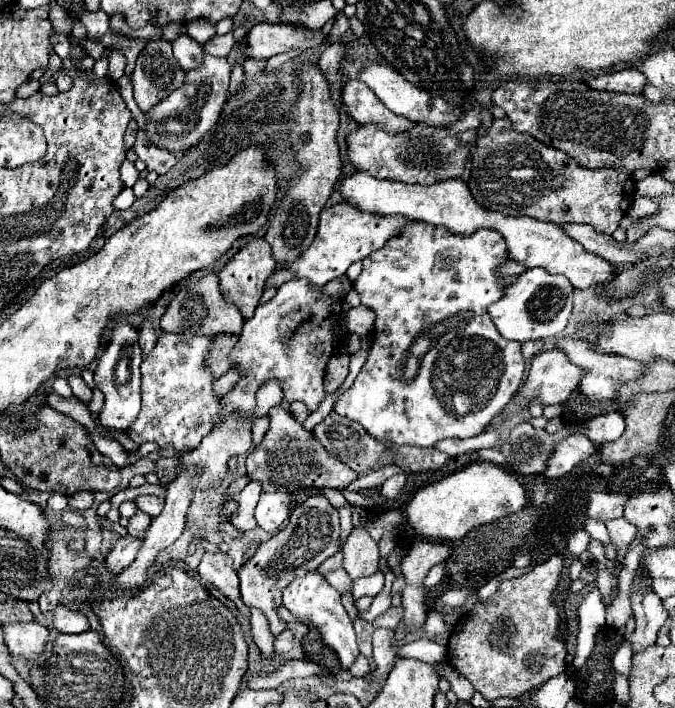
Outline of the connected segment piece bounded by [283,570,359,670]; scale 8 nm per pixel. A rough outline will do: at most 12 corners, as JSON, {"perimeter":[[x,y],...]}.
{"perimeter":[[313,570],[283,590],[283,606],[317,628],[343,668],[357,658],[341,594]]}

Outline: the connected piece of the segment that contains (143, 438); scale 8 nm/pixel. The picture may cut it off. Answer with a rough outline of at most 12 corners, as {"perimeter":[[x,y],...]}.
{"perimeter":[[161,332],[141,364],[137,444],[193,450],[221,396],[215,336]]}

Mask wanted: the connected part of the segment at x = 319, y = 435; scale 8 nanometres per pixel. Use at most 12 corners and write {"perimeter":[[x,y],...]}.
{"perimeter":[[331,412],[313,434],[359,474],[375,468],[385,446],[361,424]]}

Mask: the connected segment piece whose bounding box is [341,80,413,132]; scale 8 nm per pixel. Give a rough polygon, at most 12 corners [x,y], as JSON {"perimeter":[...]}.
{"perimeter":[[361,80],[343,84],[341,102],[357,124],[391,132],[413,122],[385,108]]}

